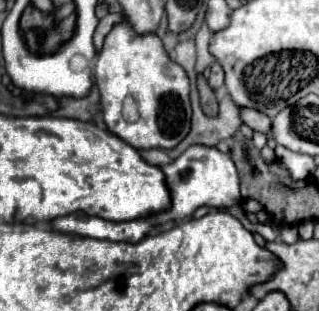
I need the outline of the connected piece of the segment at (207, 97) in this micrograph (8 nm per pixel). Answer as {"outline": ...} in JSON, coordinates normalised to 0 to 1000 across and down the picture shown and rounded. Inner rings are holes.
{"outline":[[[624,241],[624,305],[630,305],[630,344],[636,344],[636,363],[649,363],[655,376],[674,376],[680,370],[680,318],[674,318],[674,299],[668,286],[649,273],[649,260],[636,254],[636,241]]]}

